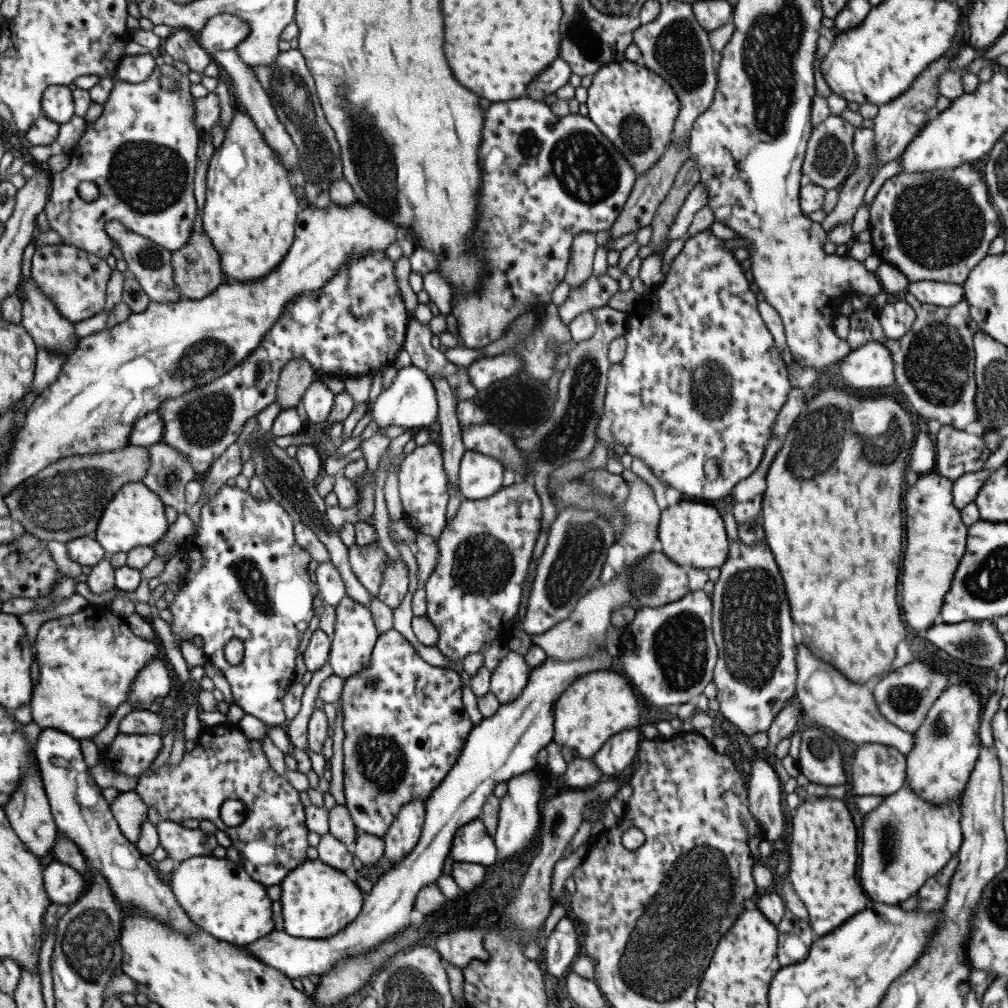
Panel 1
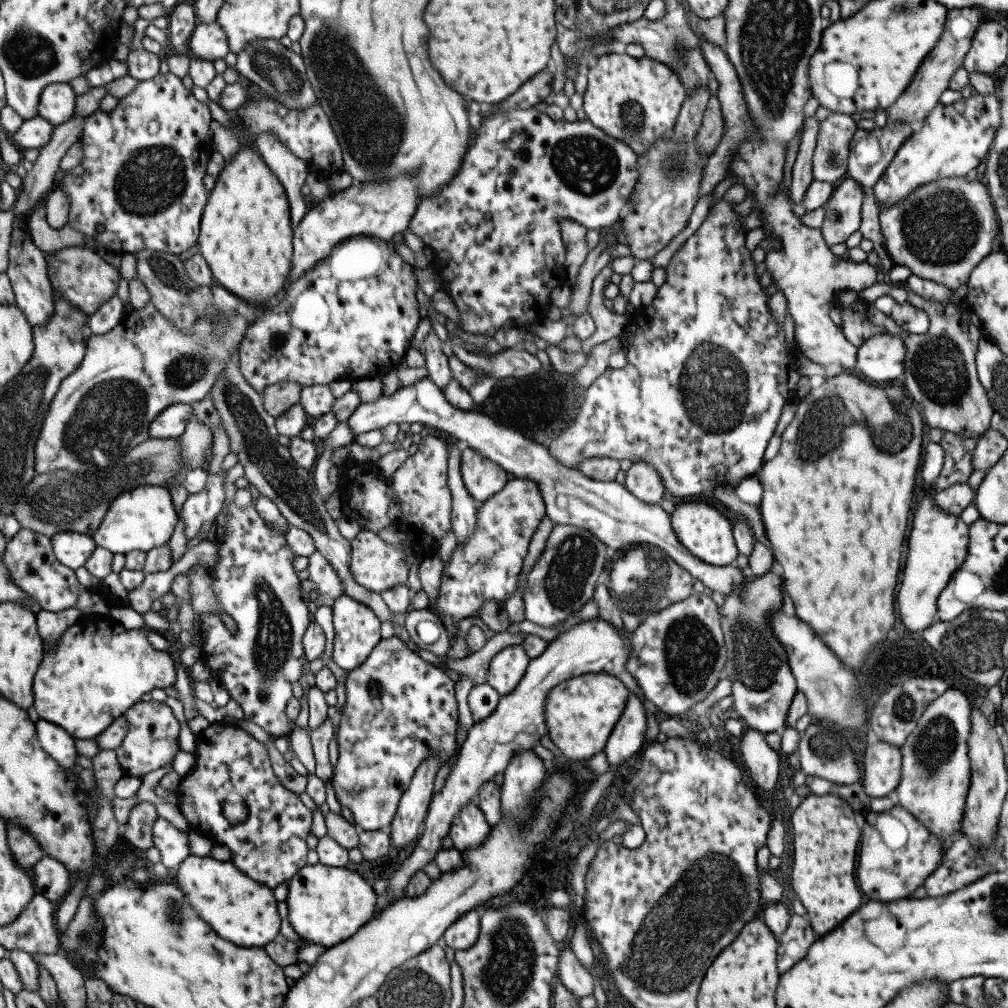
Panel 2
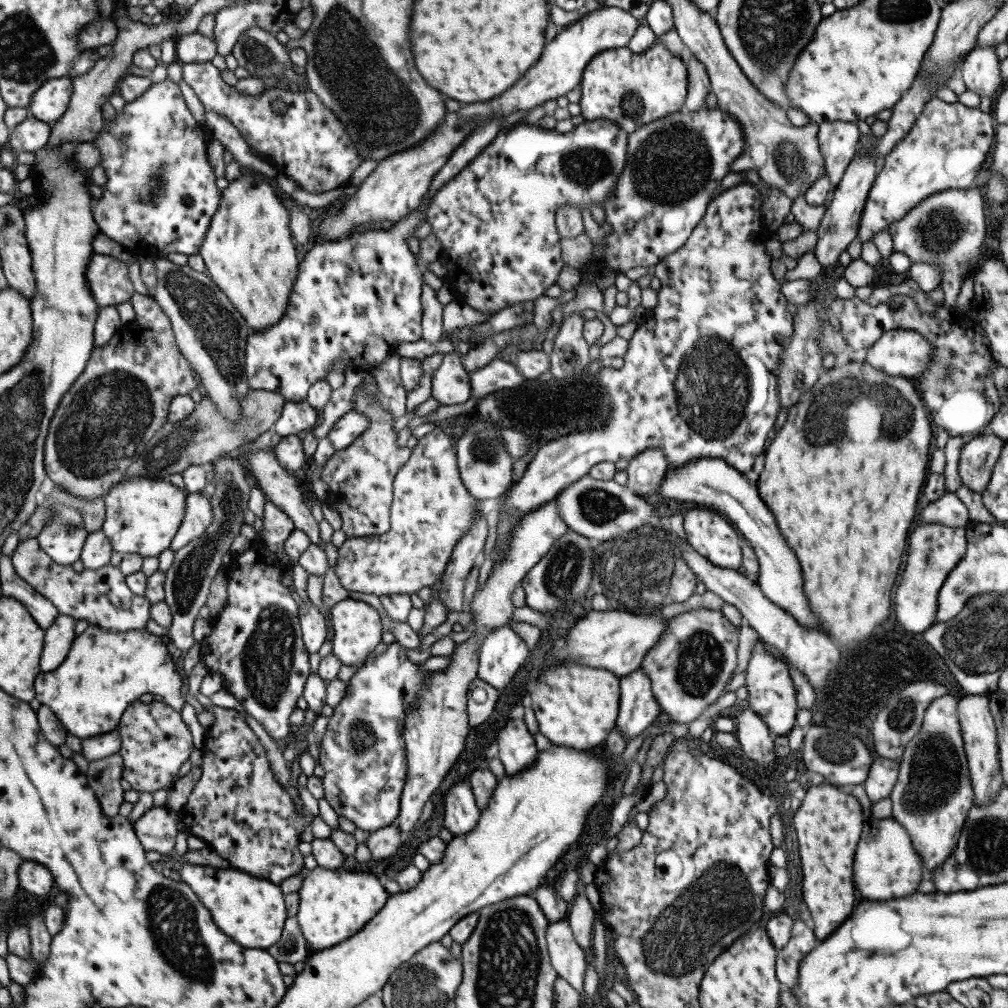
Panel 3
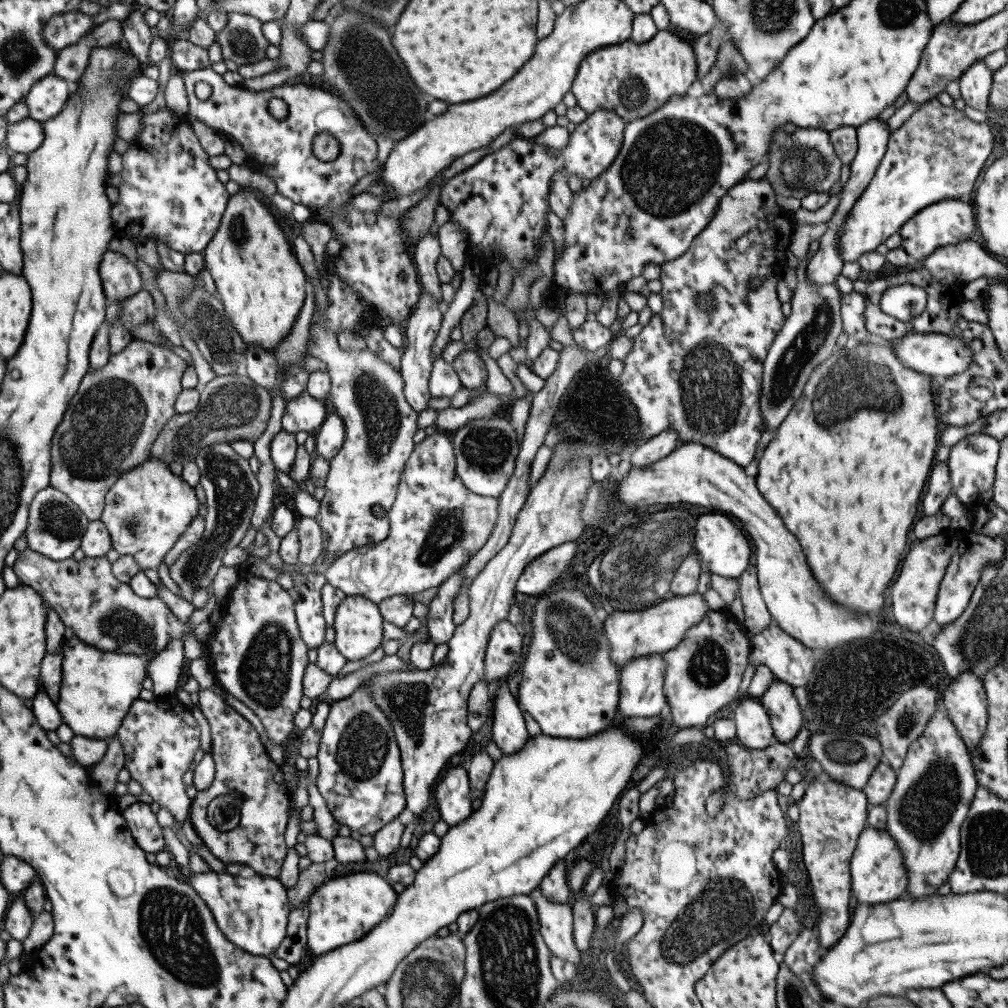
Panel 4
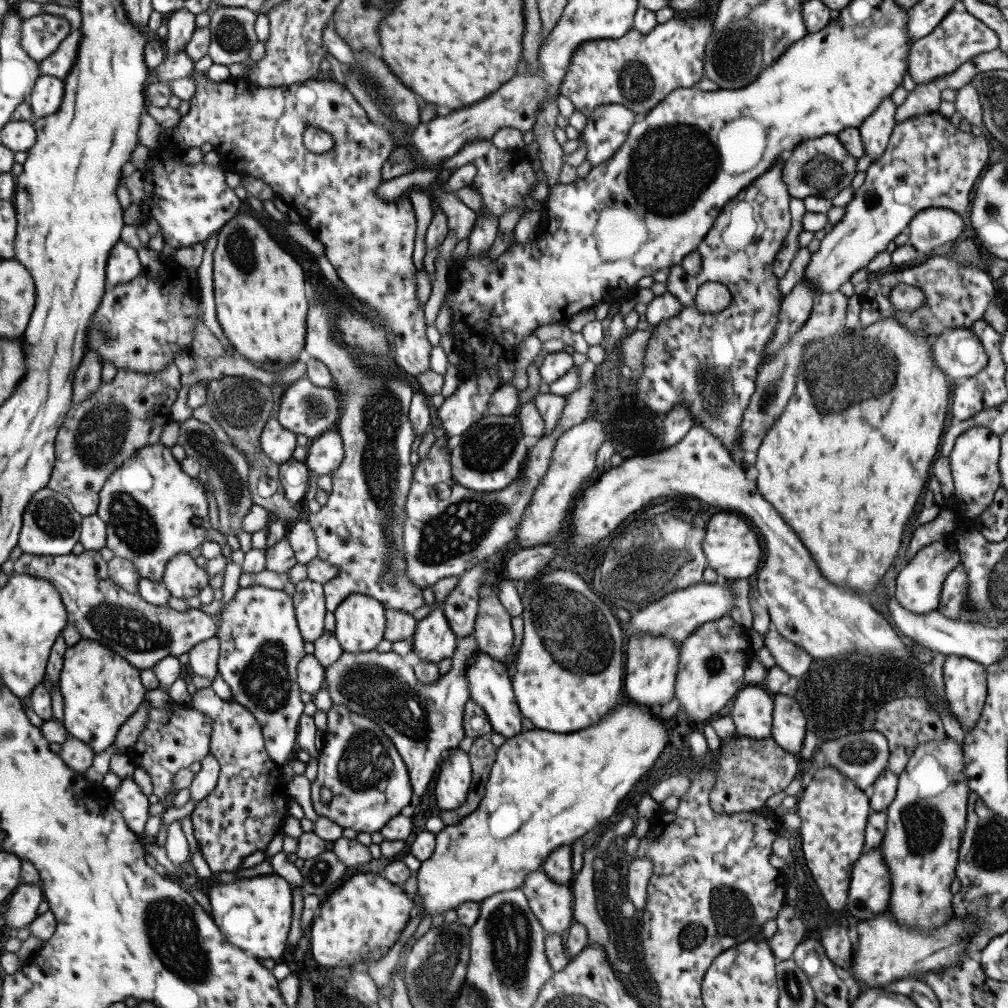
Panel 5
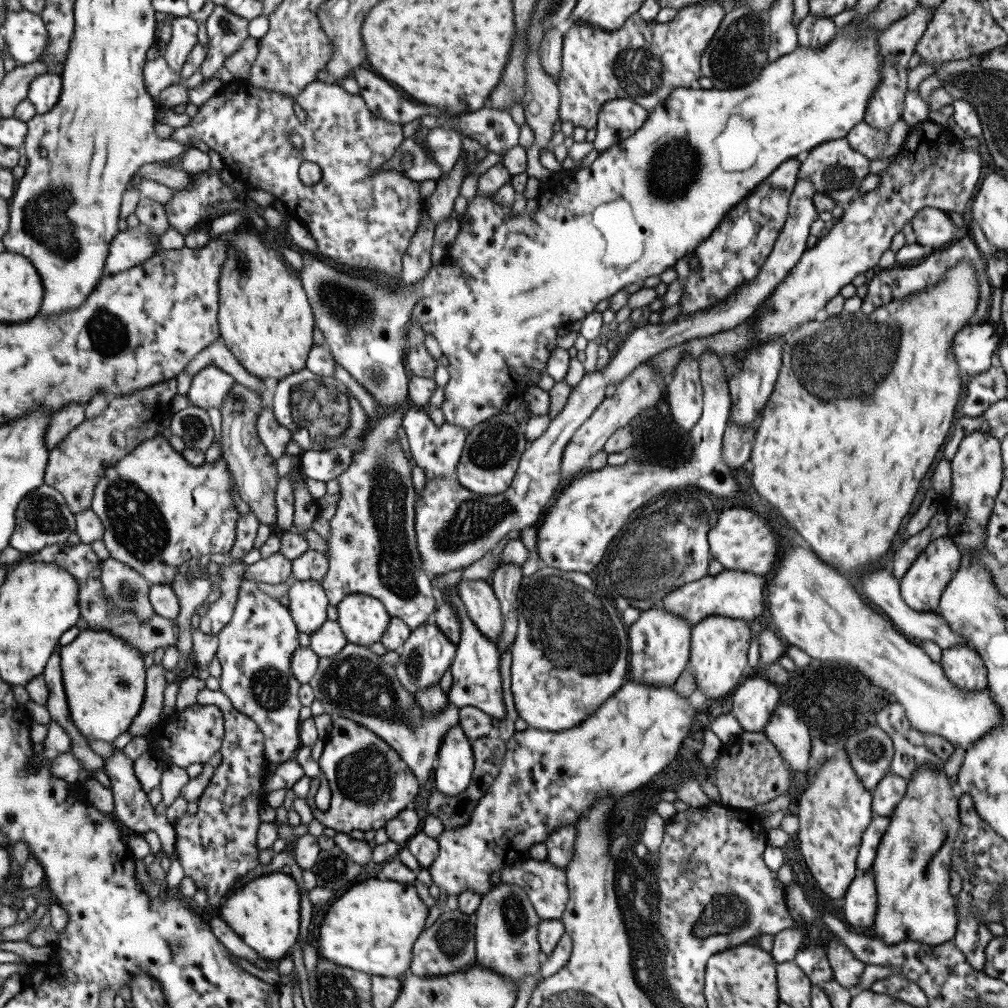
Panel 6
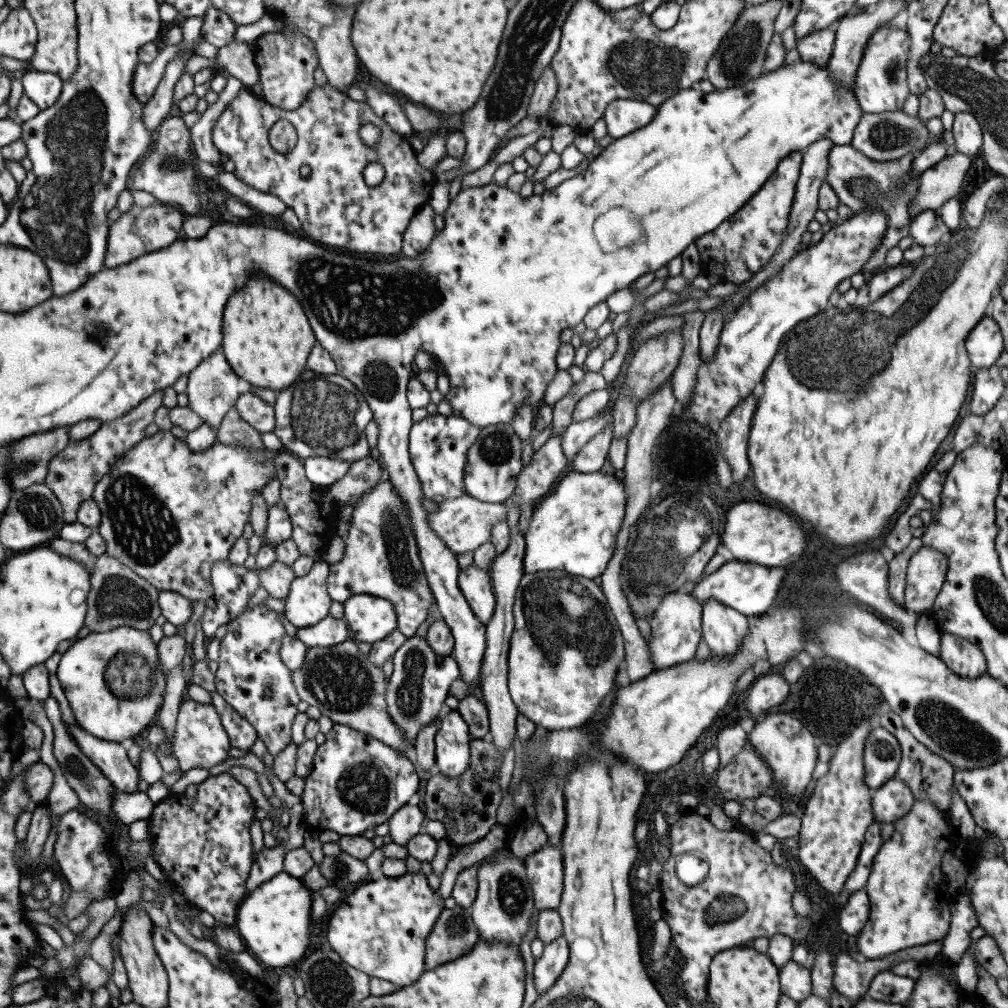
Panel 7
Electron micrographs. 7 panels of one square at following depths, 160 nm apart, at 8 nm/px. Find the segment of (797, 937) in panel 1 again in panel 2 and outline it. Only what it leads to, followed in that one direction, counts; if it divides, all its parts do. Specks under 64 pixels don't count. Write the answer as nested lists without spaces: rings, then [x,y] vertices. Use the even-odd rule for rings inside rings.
[[[791,916],[785,932],[777,937],[777,972],[783,974],[806,955],[809,945],[817,935],[809,928],[810,922],[803,916]]]

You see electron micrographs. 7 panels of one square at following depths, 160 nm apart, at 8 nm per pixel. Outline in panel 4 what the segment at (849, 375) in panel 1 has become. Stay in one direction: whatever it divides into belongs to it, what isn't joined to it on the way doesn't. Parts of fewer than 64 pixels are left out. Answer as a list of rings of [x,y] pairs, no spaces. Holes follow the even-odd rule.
[[[906,333],[897,344],[891,344],[894,355],[907,367],[934,380],[963,372],[970,363],[971,351],[959,338],[938,333]]]

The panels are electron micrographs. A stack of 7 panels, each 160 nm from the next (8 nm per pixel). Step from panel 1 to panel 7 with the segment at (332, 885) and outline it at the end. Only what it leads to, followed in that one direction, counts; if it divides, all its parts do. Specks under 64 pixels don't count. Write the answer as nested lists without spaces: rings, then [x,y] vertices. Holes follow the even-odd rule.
[[[405,872],[397,878],[387,878],[379,874],[375,880],[367,879],[361,886],[354,885],[345,893],[328,920],[325,938],[330,949],[334,950],[351,968],[402,988],[415,982],[425,969],[425,939],[443,910],[443,900],[437,891],[429,888],[426,875],[421,872]]]

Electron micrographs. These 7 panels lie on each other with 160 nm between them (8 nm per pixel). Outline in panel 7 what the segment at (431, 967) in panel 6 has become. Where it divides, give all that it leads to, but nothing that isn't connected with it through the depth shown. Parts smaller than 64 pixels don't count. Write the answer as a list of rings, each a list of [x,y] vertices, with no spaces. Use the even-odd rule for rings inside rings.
[[[443,907],[425,939],[424,968],[429,970],[455,960],[473,948],[479,938],[468,909]]]

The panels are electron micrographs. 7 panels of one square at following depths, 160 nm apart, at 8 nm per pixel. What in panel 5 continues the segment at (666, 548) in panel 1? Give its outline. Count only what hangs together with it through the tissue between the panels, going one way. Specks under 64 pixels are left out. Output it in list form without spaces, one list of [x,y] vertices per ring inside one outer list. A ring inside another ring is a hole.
[[[715,514],[707,521],[701,541],[701,552],[711,567],[723,579],[749,578],[760,568],[763,554],[761,540],[748,522],[737,514]]]

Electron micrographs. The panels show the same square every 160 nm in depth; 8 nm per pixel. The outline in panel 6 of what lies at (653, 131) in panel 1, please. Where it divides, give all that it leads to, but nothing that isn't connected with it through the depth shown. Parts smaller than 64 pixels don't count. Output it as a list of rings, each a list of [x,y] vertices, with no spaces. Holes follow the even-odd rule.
[[[701,1],[698,3],[689,4],[680,8],[676,15],[665,24],[656,23],[654,20],[647,22],[643,20],[637,13],[633,13],[629,18],[625,19],[625,22],[612,31],[601,30],[601,28],[592,27],[585,23],[571,23],[568,30],[562,35],[561,45],[561,71],[558,74],[556,80],[556,87],[559,91],[559,106],[558,106],[558,120],[563,122],[568,120],[574,127],[582,126],[583,128],[590,129],[596,125],[596,118],[600,111],[601,105],[608,100],[613,99],[631,99],[634,103],[642,106],[647,112],[651,112],[655,106],[657,106],[674,88],[689,88],[693,80],[701,78],[702,72],[700,71],[700,56],[703,54],[705,48],[709,44],[711,38],[718,29],[719,23],[723,18],[723,15],[727,12],[727,8],[722,6],[722,3],[718,1]]]

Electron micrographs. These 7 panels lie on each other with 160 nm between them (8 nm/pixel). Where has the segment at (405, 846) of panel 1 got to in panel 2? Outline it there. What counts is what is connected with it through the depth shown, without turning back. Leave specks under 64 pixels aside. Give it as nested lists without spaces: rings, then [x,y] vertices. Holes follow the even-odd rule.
[[[429,752],[429,756],[425,756],[425,760],[417,766],[409,786],[399,797],[395,815],[389,826],[391,847],[401,847],[419,834],[421,824],[427,817],[438,770],[439,752]]]

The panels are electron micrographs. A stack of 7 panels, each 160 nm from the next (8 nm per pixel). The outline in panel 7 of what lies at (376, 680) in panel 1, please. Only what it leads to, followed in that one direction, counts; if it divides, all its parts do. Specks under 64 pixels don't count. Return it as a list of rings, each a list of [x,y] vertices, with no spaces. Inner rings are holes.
[[[334,724],[324,734],[324,741],[311,758],[311,770],[305,777],[301,794],[301,807],[305,815],[306,828],[317,834],[322,830],[333,830],[338,835],[357,836],[365,830],[374,829],[407,804],[417,793],[419,778],[406,756],[395,752],[380,740],[368,734],[353,730],[344,724]]]

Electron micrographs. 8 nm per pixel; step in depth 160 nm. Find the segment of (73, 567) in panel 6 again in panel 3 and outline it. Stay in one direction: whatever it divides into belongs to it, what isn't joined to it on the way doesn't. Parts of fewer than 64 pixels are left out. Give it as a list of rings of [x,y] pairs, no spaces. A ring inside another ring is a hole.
[[[36,538],[19,540],[10,561],[12,567],[26,583],[41,596],[51,601],[58,614],[65,614],[77,620],[86,620],[91,626],[98,626],[109,632],[144,630],[149,622],[151,603],[144,597],[133,594],[124,581],[121,571],[113,565],[105,565],[95,570],[83,569],[75,572],[71,565],[55,564],[39,549]]]

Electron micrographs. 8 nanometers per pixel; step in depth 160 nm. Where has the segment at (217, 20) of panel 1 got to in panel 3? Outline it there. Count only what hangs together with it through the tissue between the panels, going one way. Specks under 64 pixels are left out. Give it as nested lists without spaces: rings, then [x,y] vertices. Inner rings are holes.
[[[191,32],[174,41],[175,61],[182,64],[209,63],[216,55],[216,42],[211,36],[201,36],[198,32]]]

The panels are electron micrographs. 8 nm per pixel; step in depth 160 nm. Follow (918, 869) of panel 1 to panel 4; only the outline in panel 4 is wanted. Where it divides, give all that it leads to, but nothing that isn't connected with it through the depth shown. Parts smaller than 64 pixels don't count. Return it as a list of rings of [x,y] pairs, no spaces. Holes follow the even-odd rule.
[[[865,828],[851,856],[851,894],[859,904],[879,904],[904,897],[907,890],[906,870],[898,846],[884,829]]]

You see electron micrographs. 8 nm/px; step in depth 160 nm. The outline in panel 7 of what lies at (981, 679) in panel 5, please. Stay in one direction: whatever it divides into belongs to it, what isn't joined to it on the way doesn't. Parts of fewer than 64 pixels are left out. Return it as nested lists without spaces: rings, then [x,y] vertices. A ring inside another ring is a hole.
[[[949,633],[940,635],[938,657],[957,676],[974,679],[986,672],[986,660],[979,647]]]

